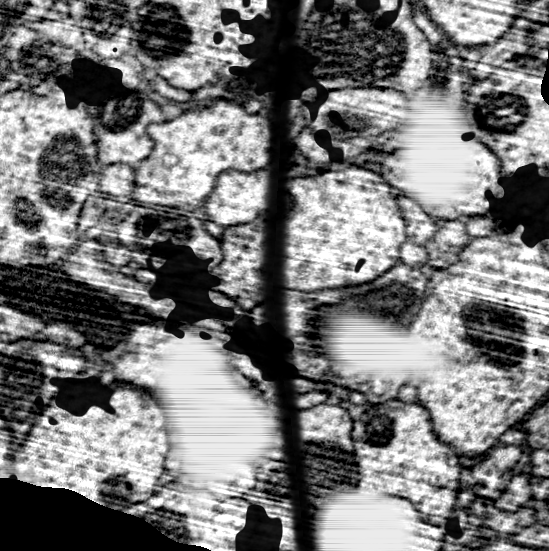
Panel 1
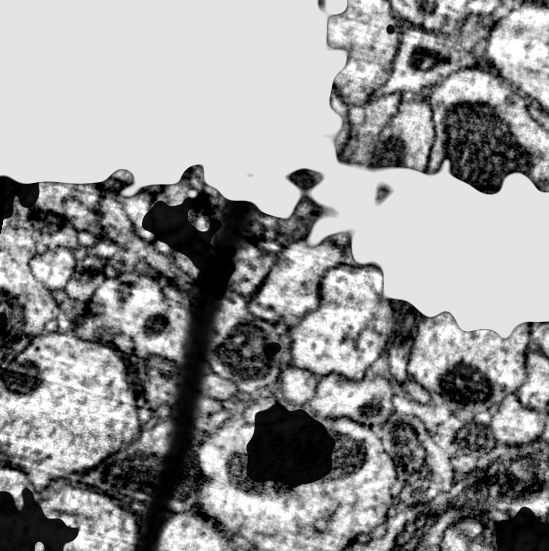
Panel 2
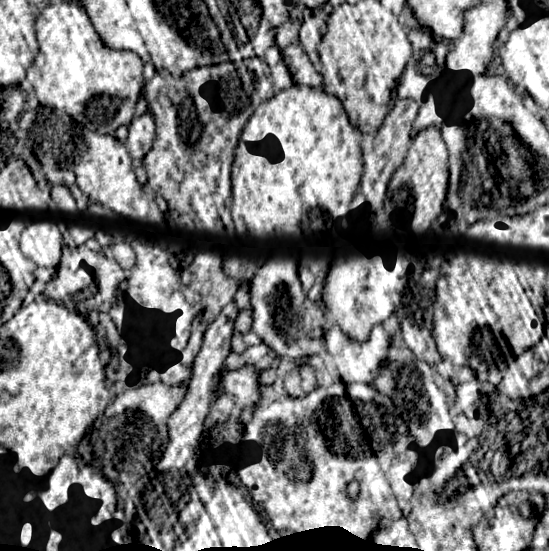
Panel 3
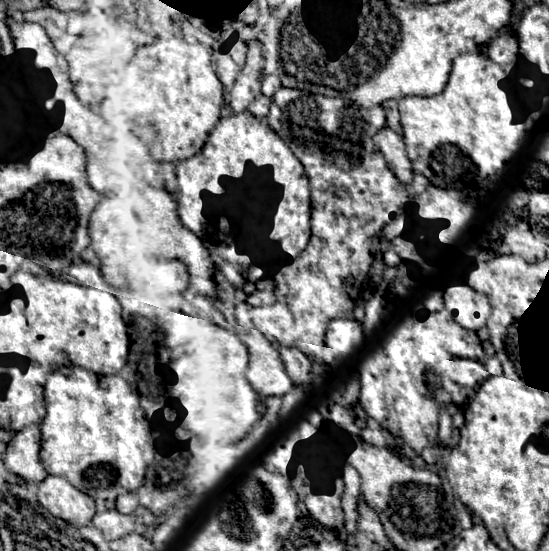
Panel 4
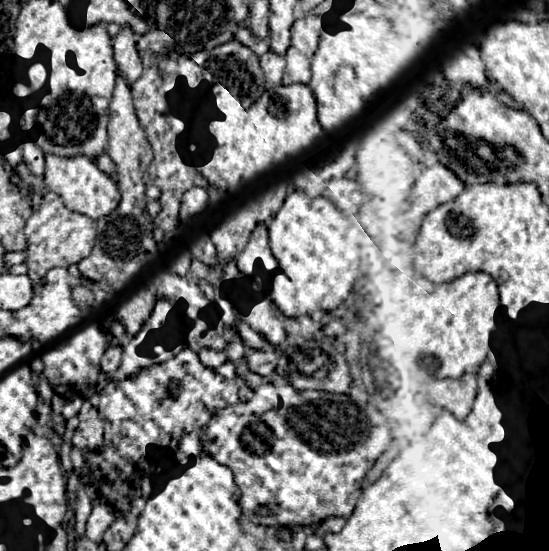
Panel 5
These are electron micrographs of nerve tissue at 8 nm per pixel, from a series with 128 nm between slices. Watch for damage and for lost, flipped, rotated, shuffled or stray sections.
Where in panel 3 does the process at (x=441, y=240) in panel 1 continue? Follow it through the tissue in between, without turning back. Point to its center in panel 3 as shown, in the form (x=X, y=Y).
(x=312, y=29)

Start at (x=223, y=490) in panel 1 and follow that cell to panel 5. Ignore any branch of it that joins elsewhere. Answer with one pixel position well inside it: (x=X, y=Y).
(x=8, y=292)

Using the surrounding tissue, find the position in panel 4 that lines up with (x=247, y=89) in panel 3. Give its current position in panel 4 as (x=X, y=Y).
(x=294, y=125)

